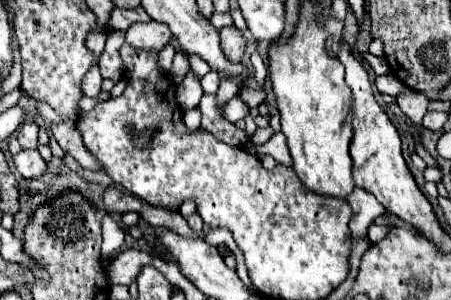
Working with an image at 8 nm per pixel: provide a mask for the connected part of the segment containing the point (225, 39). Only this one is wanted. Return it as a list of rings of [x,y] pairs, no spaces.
[[[222,27],[220,29],[220,45],[224,49],[224,53],[228,55],[230,61],[242,61],[244,49],[246,49],[246,41],[242,37],[242,31],[236,27]]]

